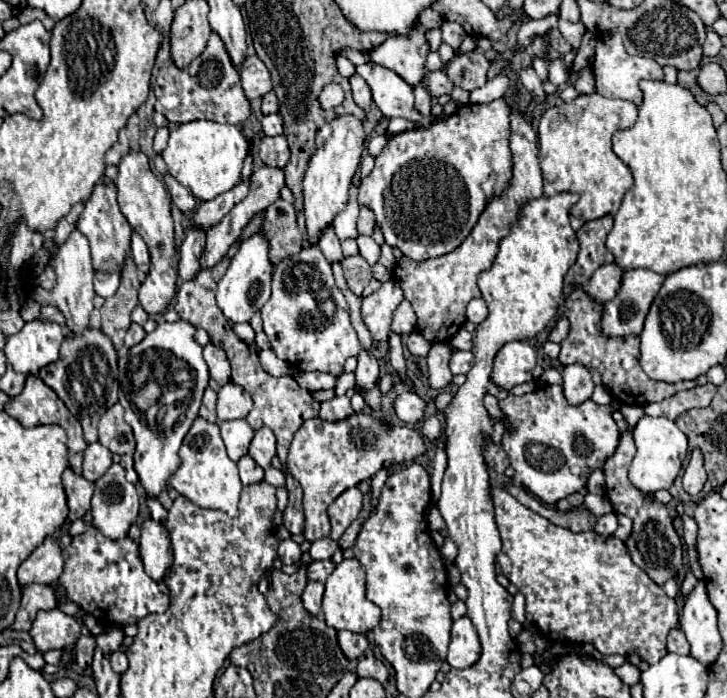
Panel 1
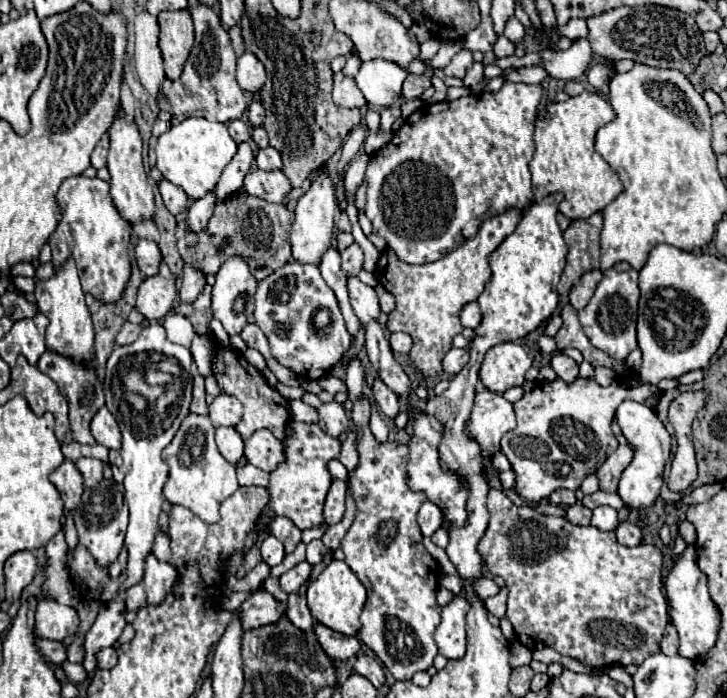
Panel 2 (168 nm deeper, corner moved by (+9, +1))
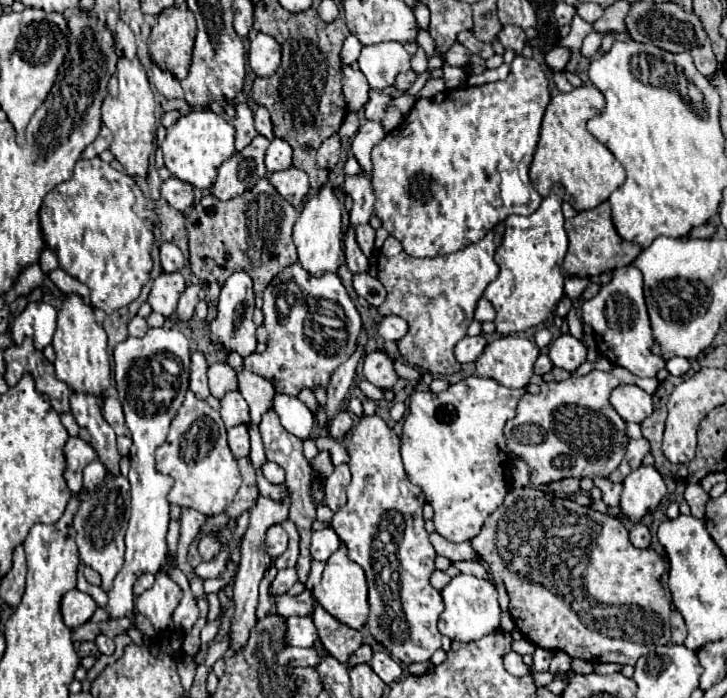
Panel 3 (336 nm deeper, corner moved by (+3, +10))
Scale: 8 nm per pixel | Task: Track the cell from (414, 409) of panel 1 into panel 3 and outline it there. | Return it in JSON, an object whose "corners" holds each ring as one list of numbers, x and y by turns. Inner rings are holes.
{"corners":[[372,351,364,357,364,377,380,389,392,389,392,385,398,381,392,359,384,351]]}

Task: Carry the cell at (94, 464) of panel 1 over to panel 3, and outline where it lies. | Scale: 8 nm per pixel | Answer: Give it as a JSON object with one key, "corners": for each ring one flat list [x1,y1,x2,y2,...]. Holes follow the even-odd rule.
{"corners":[[92,461,86,469,84,469,84,491,94,491,100,489,100,485,106,479,106,469,100,461]]}

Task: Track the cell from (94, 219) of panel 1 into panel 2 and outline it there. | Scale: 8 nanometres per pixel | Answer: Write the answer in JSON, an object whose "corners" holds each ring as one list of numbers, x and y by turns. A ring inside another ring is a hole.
{"corners":[[66,178,56,194,56,200,62,208,62,220,48,240,52,246,54,268,60,266,68,254,72,254,80,272,82,290,94,294,100,302,116,302,116,298,120,298,124,292,124,282,128,282,130,274,128,244,132,226,124,222,124,218,120,218,118,210,112,206,108,188,108,182,100,178]]}

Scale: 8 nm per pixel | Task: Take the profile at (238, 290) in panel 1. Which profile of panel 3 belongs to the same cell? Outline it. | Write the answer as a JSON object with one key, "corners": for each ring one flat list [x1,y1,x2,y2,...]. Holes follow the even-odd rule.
{"corners":[[238,271,232,273,222,287,220,301,218,301,218,313,210,321,210,339,214,345,226,349,226,351,236,351,242,357,250,355,256,351,256,325,252,321,252,311,254,311,254,291,252,291,252,281,246,273]]}

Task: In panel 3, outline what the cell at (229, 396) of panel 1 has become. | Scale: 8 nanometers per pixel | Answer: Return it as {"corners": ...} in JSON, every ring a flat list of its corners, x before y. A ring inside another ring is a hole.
{"corners":[[240,391,226,393,226,397,220,401,220,415,226,427,250,423,250,409,244,397,240,395]]}

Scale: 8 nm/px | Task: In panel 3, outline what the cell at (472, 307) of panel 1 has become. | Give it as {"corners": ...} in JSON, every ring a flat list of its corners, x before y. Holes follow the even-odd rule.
{"corners":[[482,297,476,307,476,319,478,321,494,321,494,317,496,317,496,311,494,311,492,303,486,297]]}

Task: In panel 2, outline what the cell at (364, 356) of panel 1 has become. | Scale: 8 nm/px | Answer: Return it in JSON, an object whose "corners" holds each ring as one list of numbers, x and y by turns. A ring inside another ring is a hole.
{"corners":[[362,394,352,408,352,420,360,432,360,464,348,478,358,512,340,548,346,554,344,562,368,590,358,636,374,650,390,674,402,682,410,680,416,672,428,670,438,654,432,634,440,624,436,590,440,586,442,570,422,544,416,514,424,504,426,494,414,492,408,486,408,446,396,442,378,444,370,432,368,418,370,402]]}

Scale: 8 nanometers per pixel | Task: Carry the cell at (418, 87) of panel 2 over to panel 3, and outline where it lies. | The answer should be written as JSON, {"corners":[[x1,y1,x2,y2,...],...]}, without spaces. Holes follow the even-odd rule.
{"corners":[[406,71,406,73,400,73,400,75,396,77,394,87,396,87,398,91,406,91,414,81,416,81,416,73,414,73,414,71]]}

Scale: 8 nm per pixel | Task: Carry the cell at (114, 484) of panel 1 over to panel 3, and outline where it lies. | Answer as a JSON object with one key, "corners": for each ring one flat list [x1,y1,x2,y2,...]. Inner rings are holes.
{"corners":[[122,475,116,479,108,479,106,485,94,493,92,503,82,503,74,517,74,527,78,531,76,545,80,551,80,559,84,561,84,565,88,565,100,573,100,577,102,577,100,587,106,593,112,589,112,581,118,575,118,571,122,569,124,531,126,531,128,517,130,517,130,483]]}

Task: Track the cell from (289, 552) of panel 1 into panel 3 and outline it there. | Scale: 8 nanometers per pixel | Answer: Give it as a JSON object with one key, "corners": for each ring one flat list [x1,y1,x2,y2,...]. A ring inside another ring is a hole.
{"corners":[[272,525,266,533,266,547,268,547,268,555,272,559,276,559,278,555,282,555,288,547,288,535,282,529,282,525]]}

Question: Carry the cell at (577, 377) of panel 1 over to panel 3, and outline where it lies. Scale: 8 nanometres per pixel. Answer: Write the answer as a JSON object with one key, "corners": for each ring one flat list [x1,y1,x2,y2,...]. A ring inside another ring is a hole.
{"corners":[[570,333,560,335,550,347,548,355,554,363,554,367,562,367,566,371,576,371,586,361,586,347,582,341,572,337]]}

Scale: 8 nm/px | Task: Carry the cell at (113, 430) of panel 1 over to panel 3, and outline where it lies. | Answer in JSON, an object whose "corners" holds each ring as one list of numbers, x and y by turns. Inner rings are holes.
{"corners":[[106,397,102,403,102,415,108,421,108,425,114,429,116,435,128,435,130,431,126,429,124,423,124,413,122,413,122,403,116,397]]}

